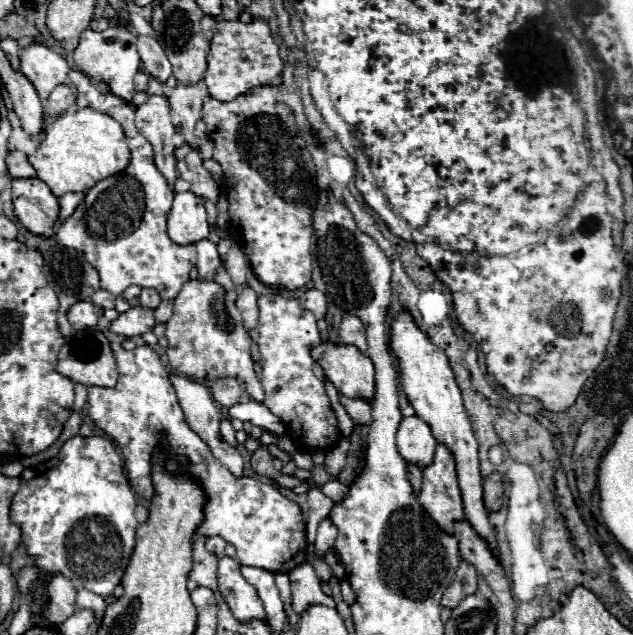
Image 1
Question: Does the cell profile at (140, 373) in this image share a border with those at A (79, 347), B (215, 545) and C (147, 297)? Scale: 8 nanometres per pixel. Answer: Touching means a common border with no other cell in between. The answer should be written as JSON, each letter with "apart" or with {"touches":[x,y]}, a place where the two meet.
{"A":{"touches":[117,375]},"B":{"touches":[220,537]},"C":"apart"}

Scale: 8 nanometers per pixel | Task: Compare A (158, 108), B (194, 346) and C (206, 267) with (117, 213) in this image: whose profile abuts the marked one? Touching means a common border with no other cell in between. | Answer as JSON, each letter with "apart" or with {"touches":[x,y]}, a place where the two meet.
{"A":{"touches":[158,169]},"B":{"touches":[181,287]},"C":{"touches":[196,255]}}

